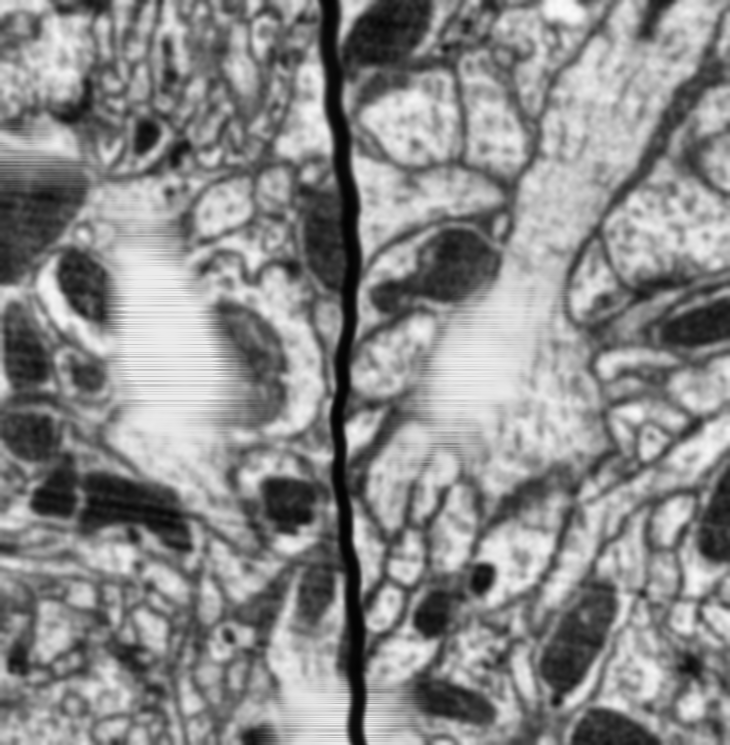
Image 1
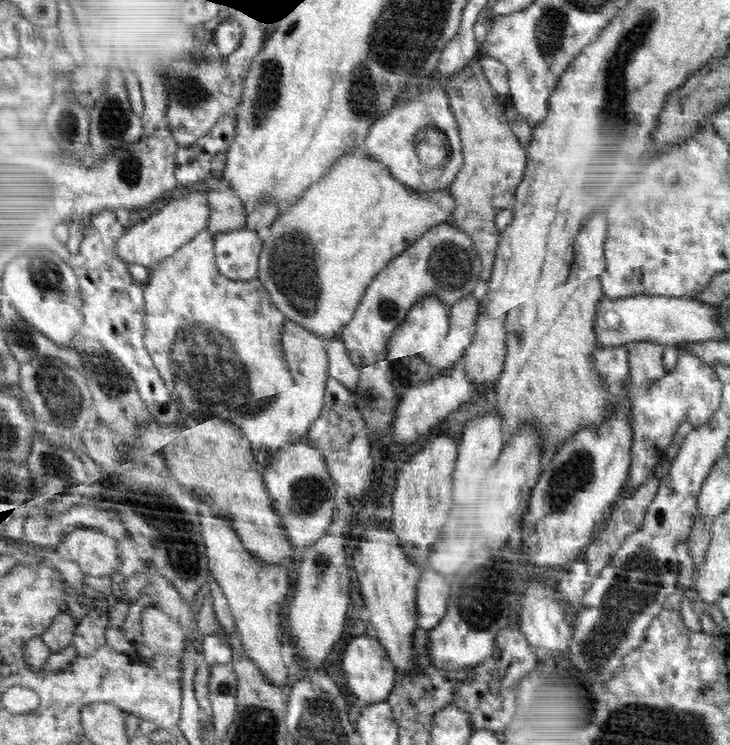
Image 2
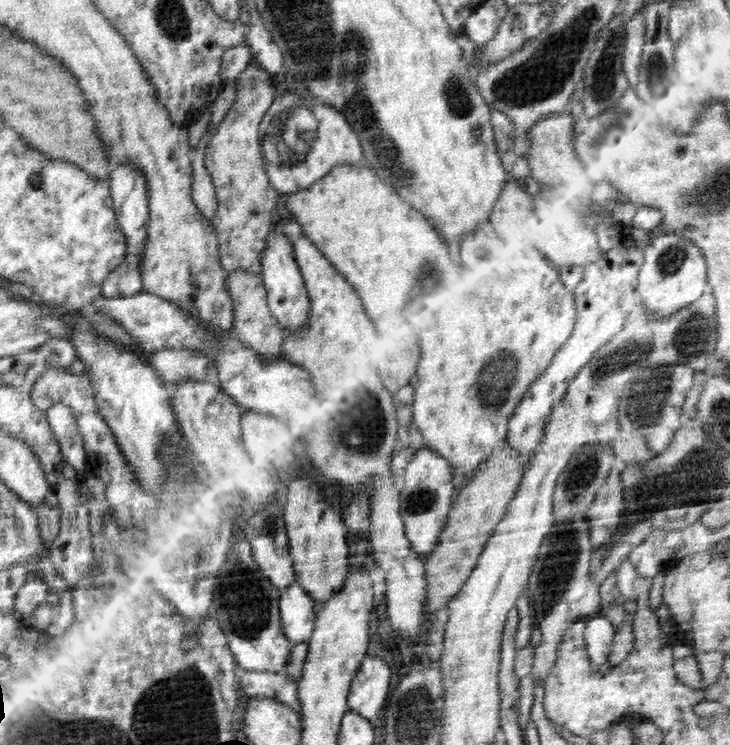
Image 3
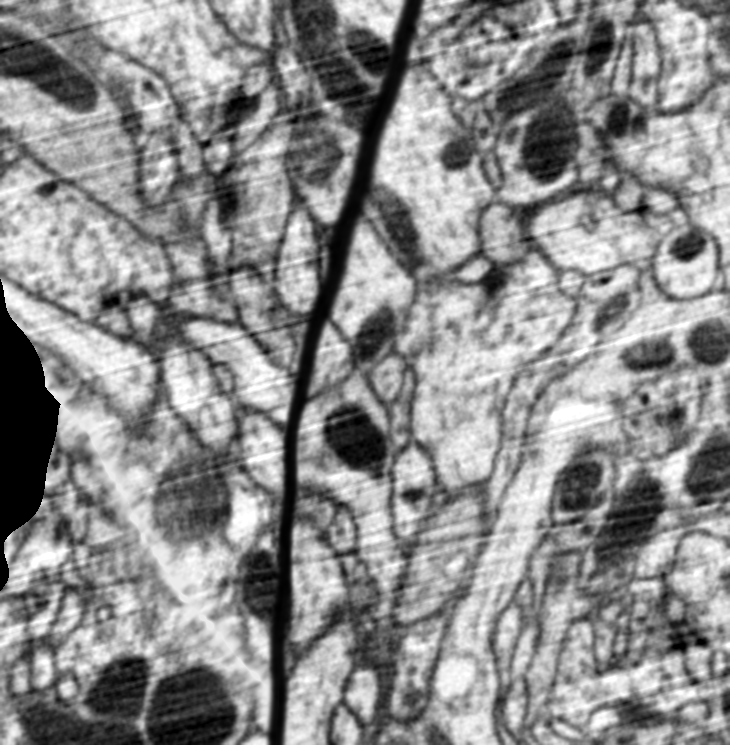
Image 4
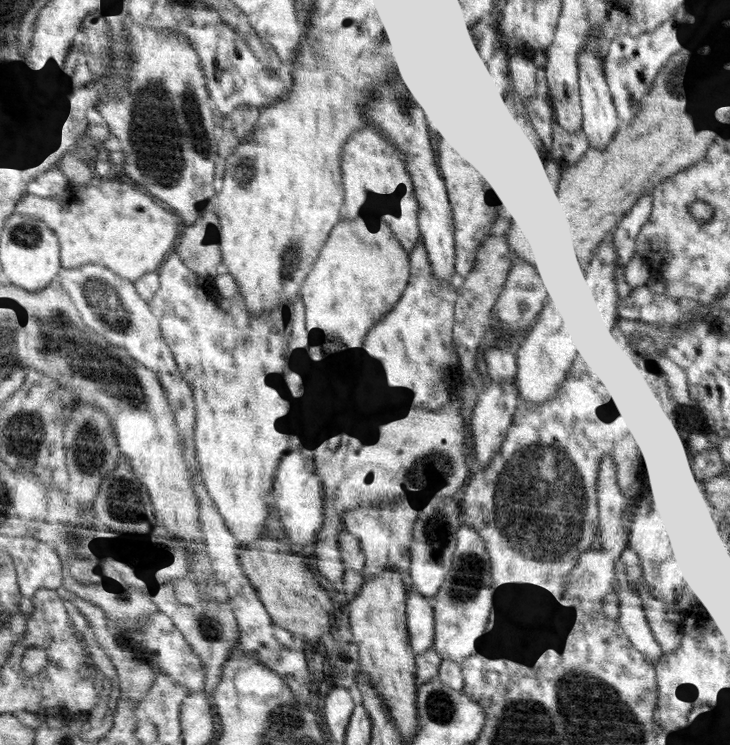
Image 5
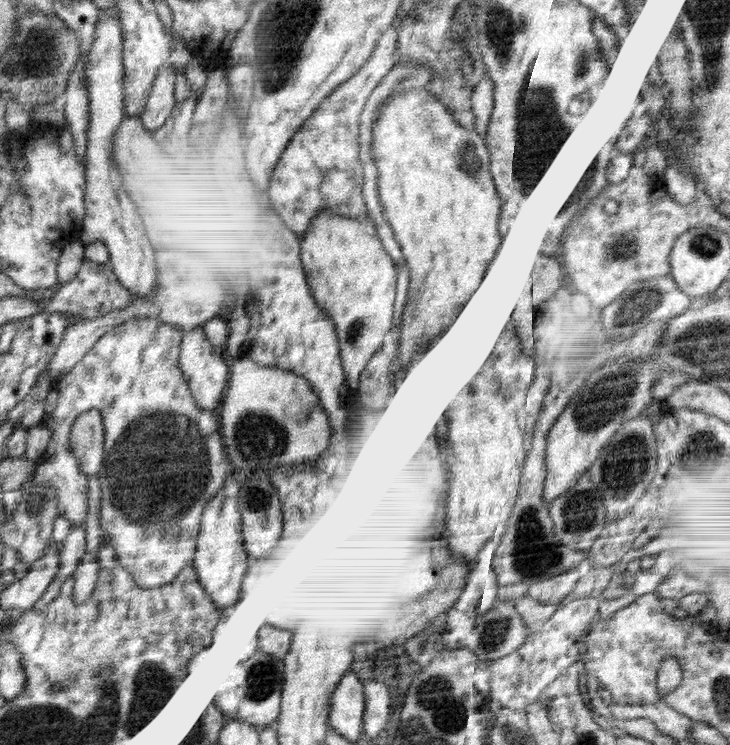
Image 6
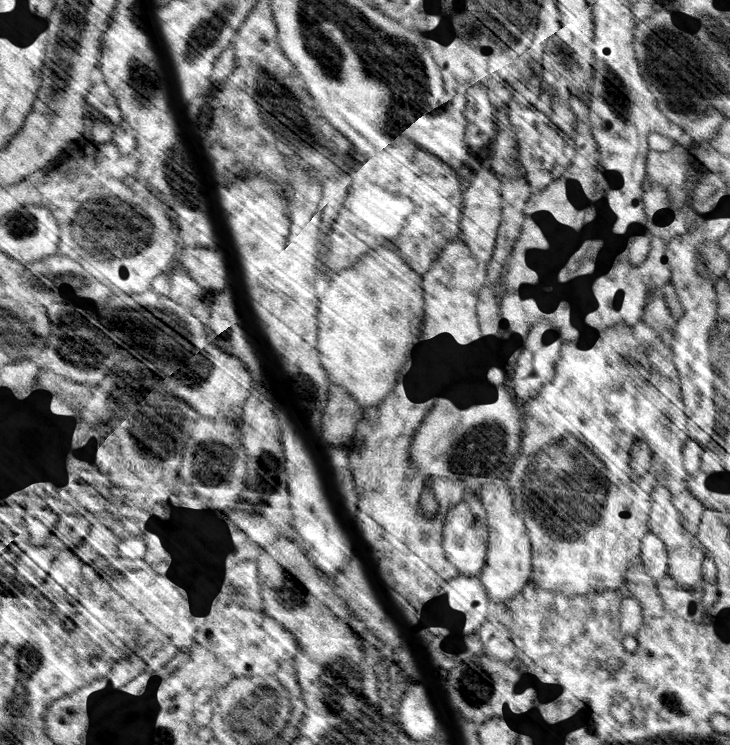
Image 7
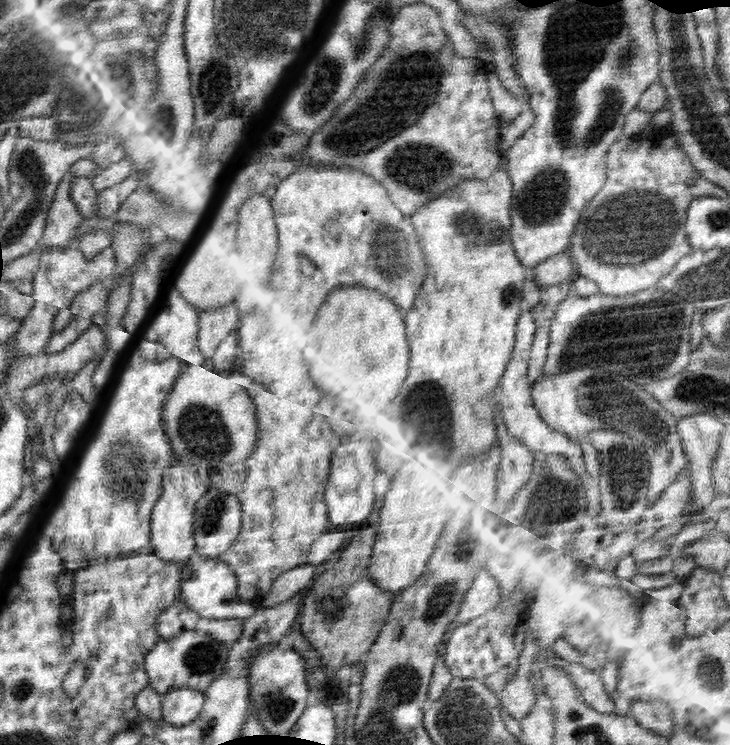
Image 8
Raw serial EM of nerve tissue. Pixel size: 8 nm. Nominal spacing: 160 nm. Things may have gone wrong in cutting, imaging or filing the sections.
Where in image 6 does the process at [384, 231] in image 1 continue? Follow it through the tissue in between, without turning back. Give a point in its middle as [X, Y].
[354, 282]

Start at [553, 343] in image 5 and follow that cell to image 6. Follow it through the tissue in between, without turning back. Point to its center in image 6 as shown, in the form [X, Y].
[111, 218]

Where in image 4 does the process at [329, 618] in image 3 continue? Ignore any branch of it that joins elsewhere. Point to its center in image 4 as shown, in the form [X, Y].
[313, 689]

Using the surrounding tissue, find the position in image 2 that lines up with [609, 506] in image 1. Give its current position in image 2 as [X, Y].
[640, 498]

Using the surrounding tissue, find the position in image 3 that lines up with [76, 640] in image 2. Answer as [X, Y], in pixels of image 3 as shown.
[662, 652]

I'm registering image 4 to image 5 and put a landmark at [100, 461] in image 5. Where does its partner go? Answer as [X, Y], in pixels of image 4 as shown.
[600, 452]

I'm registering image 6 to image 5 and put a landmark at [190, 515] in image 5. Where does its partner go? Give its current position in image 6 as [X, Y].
[525, 527]

